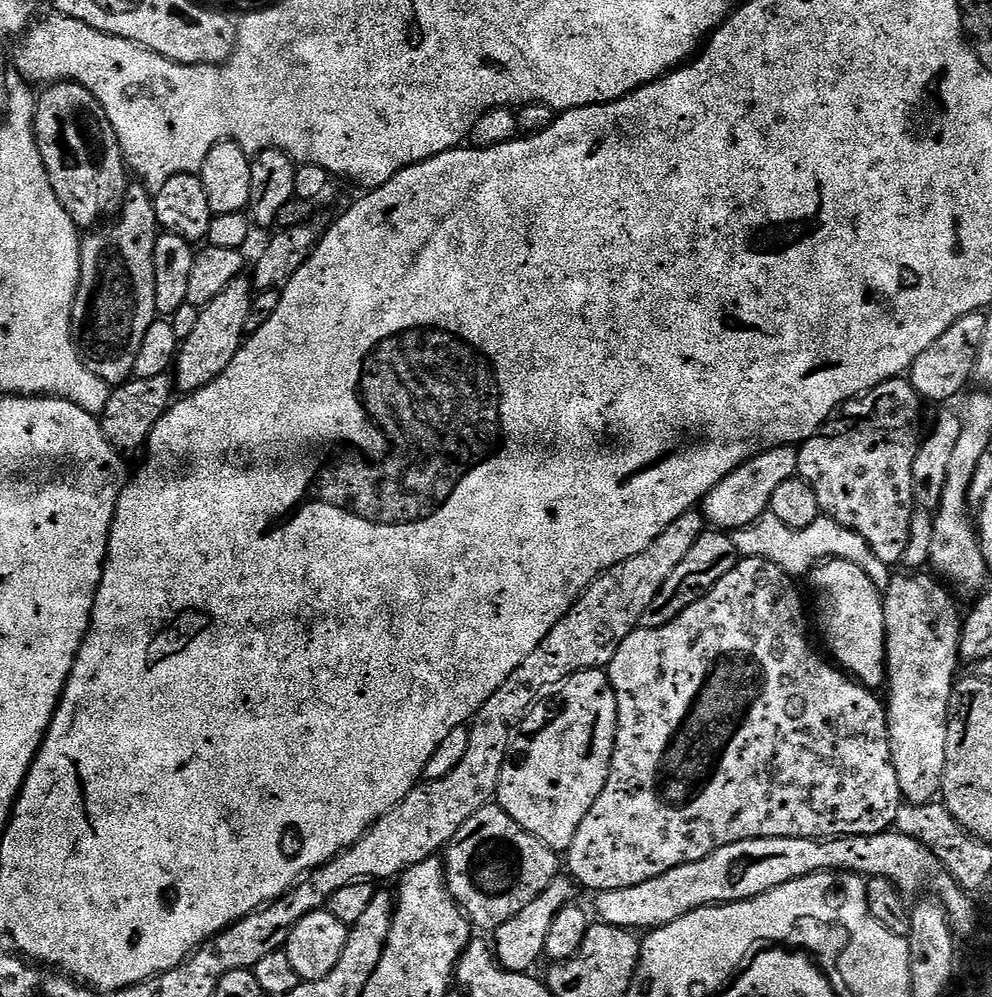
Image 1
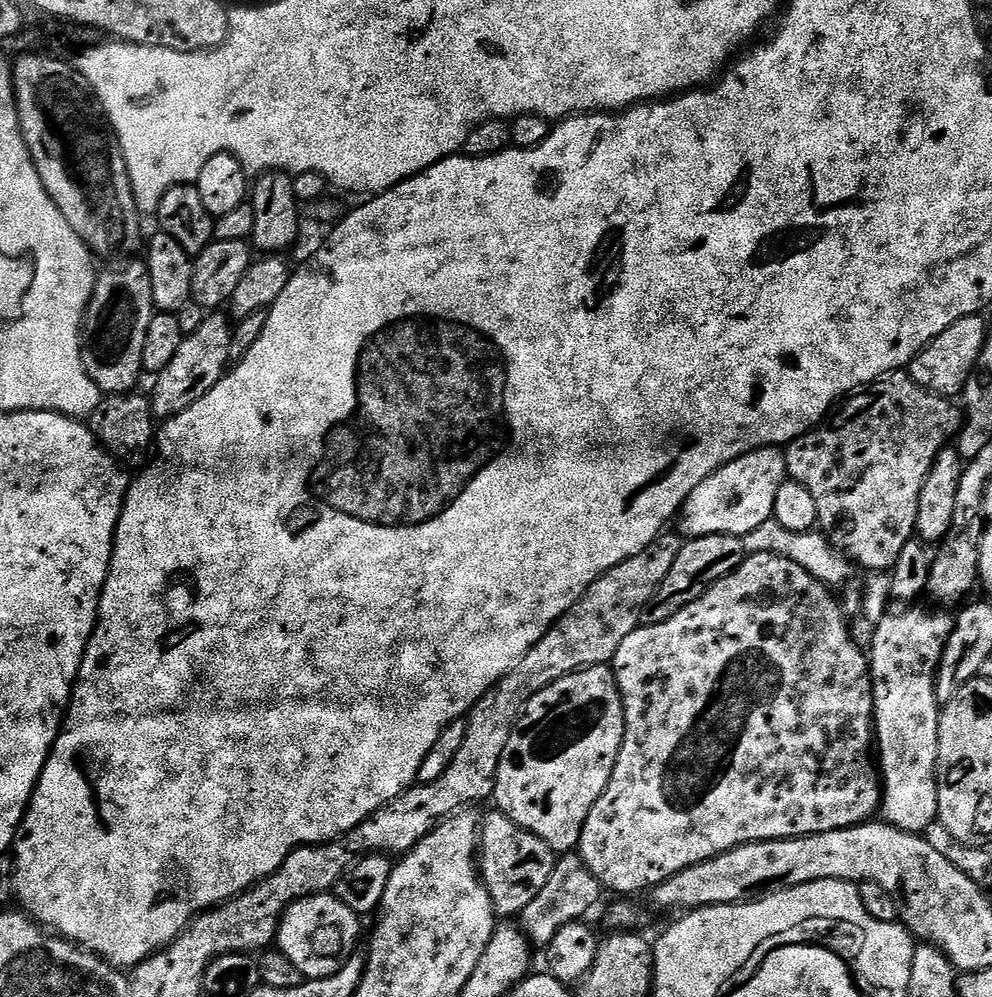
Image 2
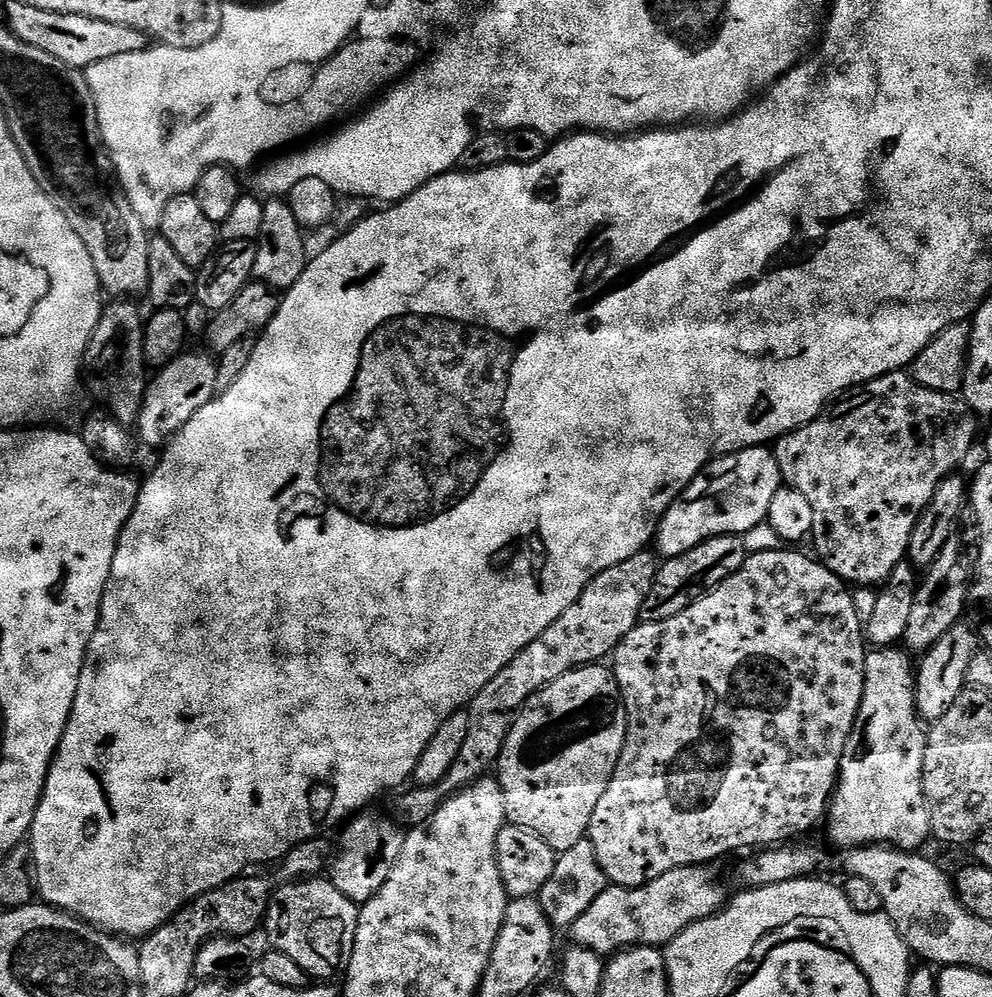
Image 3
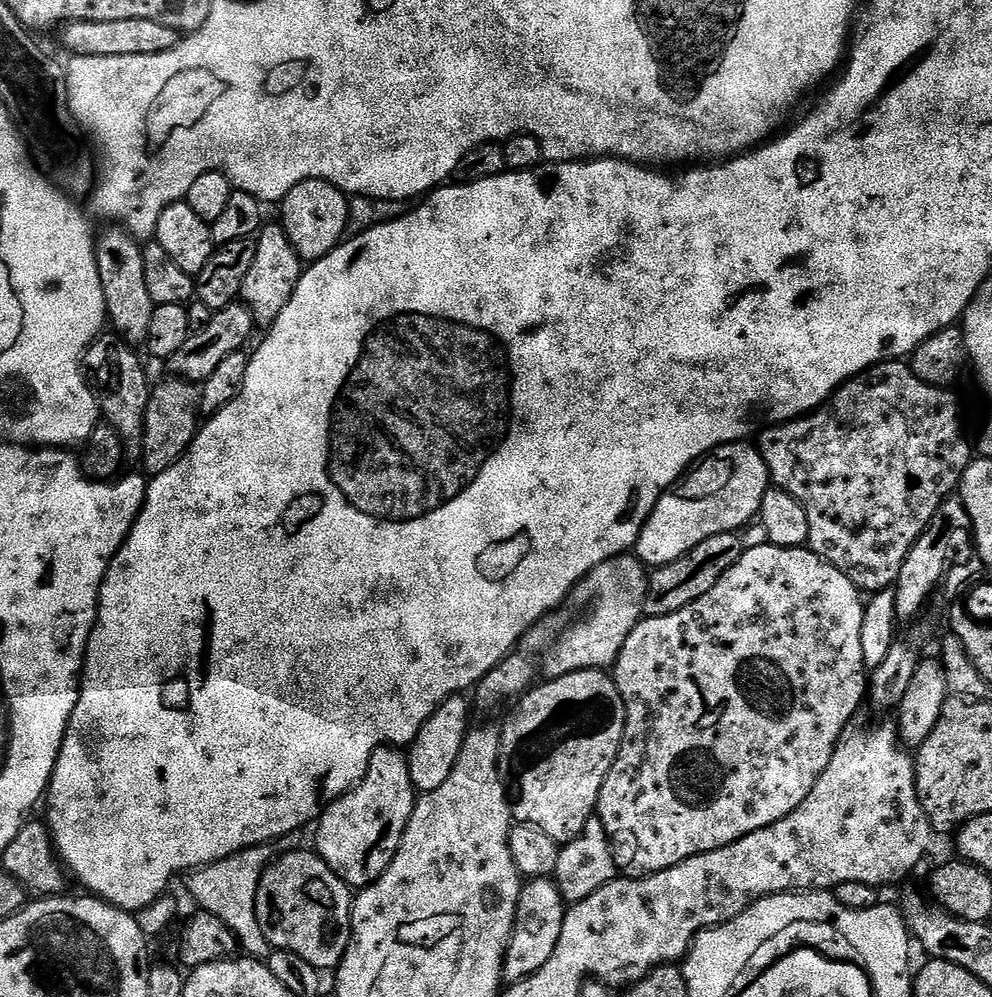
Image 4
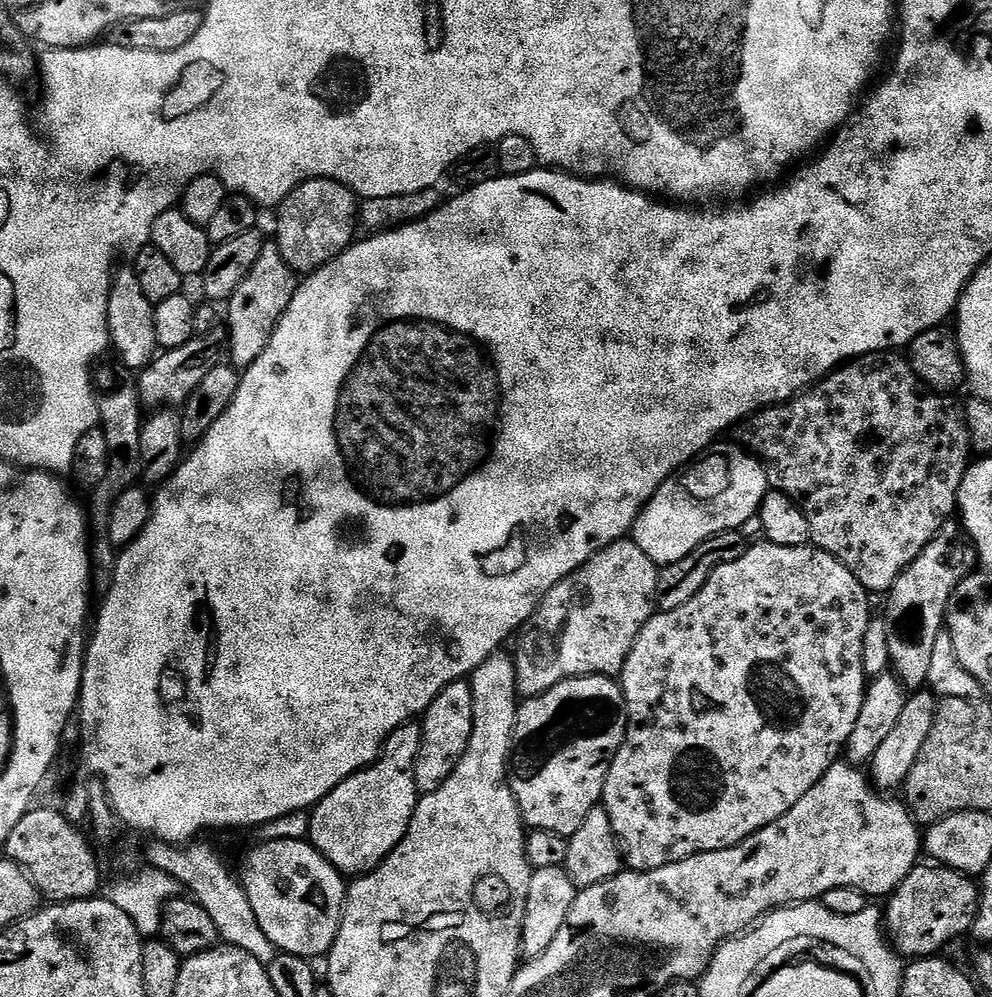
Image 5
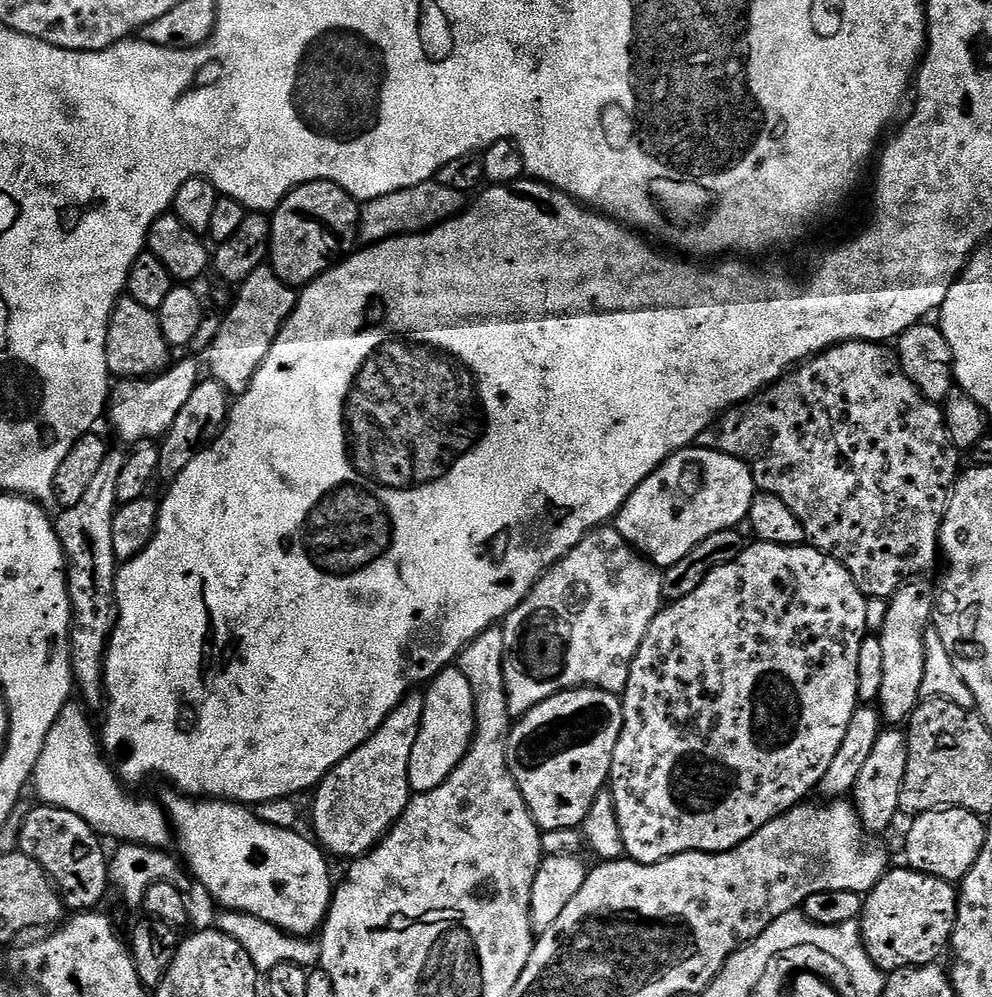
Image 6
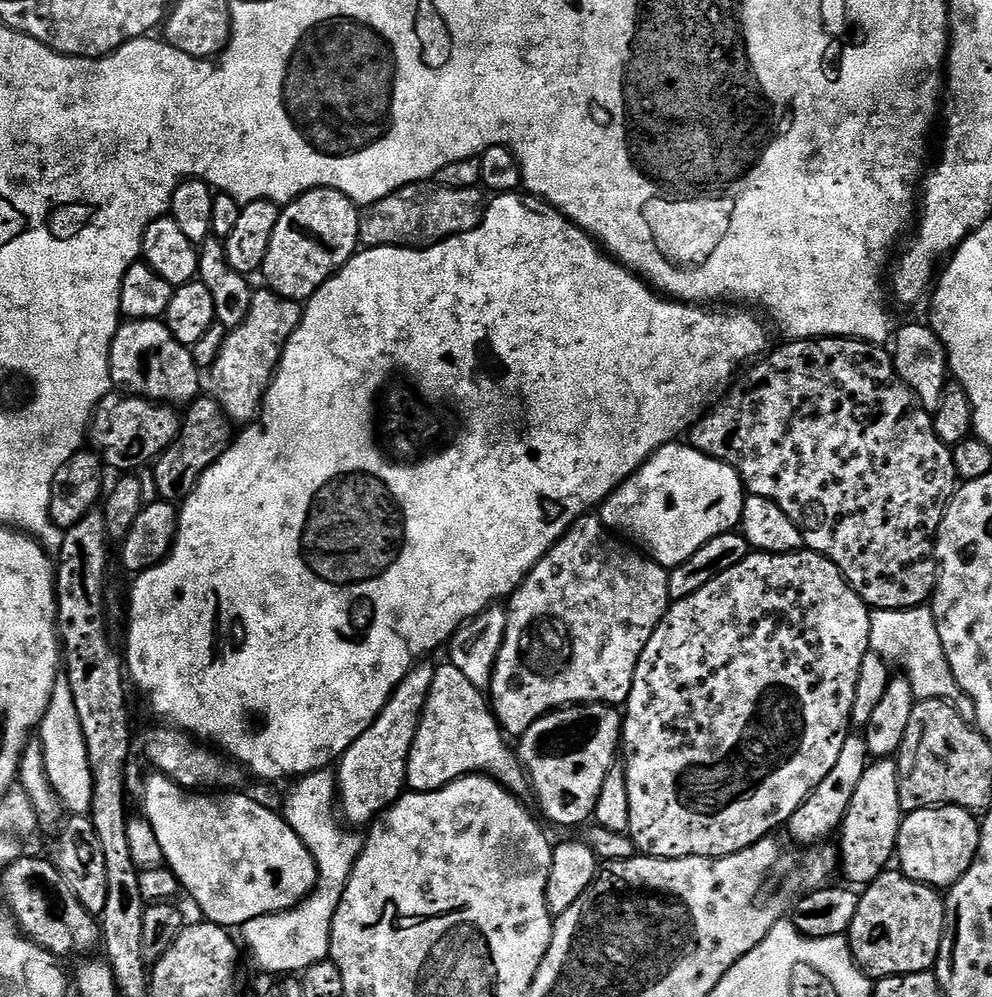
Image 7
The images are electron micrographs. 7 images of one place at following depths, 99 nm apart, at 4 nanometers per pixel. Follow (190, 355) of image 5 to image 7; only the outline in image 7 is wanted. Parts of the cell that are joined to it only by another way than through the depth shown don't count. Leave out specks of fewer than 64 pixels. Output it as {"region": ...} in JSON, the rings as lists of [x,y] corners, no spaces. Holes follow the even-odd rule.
{"region":[[[110,394],[92,413],[90,444],[97,456],[109,469],[117,468],[117,473],[132,474],[143,464],[151,465],[163,455],[180,433],[181,417],[177,409],[163,402],[143,400],[141,396]]]}

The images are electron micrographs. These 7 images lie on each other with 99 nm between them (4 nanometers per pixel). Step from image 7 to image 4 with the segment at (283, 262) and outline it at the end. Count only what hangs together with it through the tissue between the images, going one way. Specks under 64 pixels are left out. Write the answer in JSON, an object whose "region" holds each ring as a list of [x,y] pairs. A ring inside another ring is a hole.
{"region":[[[303,180],[286,194],[279,205],[279,219],[301,261],[320,260],[342,243],[348,232],[348,202],[349,197],[341,188],[325,180]]]}

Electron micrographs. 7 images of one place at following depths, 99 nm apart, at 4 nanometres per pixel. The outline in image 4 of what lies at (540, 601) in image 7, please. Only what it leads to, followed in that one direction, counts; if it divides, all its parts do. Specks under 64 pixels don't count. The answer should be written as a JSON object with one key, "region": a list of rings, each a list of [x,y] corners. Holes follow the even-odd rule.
{"region":[[[635,554],[616,556],[602,562],[572,589],[566,606],[547,615],[530,633],[536,648],[544,648],[542,672],[555,678],[588,668],[608,670],[613,667],[626,646],[626,638],[645,619],[644,603],[648,589],[649,569]]]}

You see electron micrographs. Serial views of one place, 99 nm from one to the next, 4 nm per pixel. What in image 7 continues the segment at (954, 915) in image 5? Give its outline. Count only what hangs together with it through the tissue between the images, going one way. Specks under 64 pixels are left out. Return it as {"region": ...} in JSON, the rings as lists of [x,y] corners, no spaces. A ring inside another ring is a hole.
{"region":[[[885,870],[873,884],[867,885],[859,893],[859,897],[858,910],[854,914],[854,922],[850,922],[846,939],[853,960],[865,976],[877,981],[887,976],[905,976],[935,969],[938,950],[942,946],[942,934],[946,930],[944,896],[937,889],[914,882],[899,870]]]}

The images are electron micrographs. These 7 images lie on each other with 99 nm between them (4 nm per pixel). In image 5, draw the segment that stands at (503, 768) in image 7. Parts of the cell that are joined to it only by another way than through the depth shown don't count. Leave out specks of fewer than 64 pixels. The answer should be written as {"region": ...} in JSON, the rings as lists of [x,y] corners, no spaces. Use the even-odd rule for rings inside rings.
{"region":[[[467,679],[456,680],[424,711],[420,733],[422,734],[422,746],[418,750],[416,759],[416,791],[423,794],[438,790],[446,778],[454,770],[454,766],[462,758],[466,746],[470,742],[472,733],[472,686]]]}

